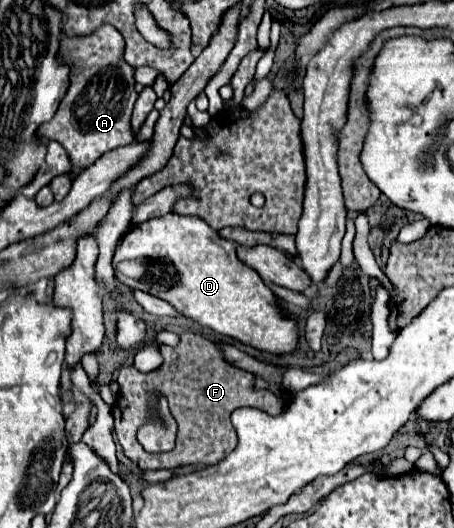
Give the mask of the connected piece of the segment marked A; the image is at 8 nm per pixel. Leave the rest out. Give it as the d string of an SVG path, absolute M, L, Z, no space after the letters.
M101 25L89 37L65 37L57 53L57 61L71 69L69 89L53 119L43 123L37 129L37 135L39 139L61 143L71 159L71 165L79 171L93 165L103 153L133 141L129 127L137 99L133 89L133 67L123 61L123 37L111 25Z

